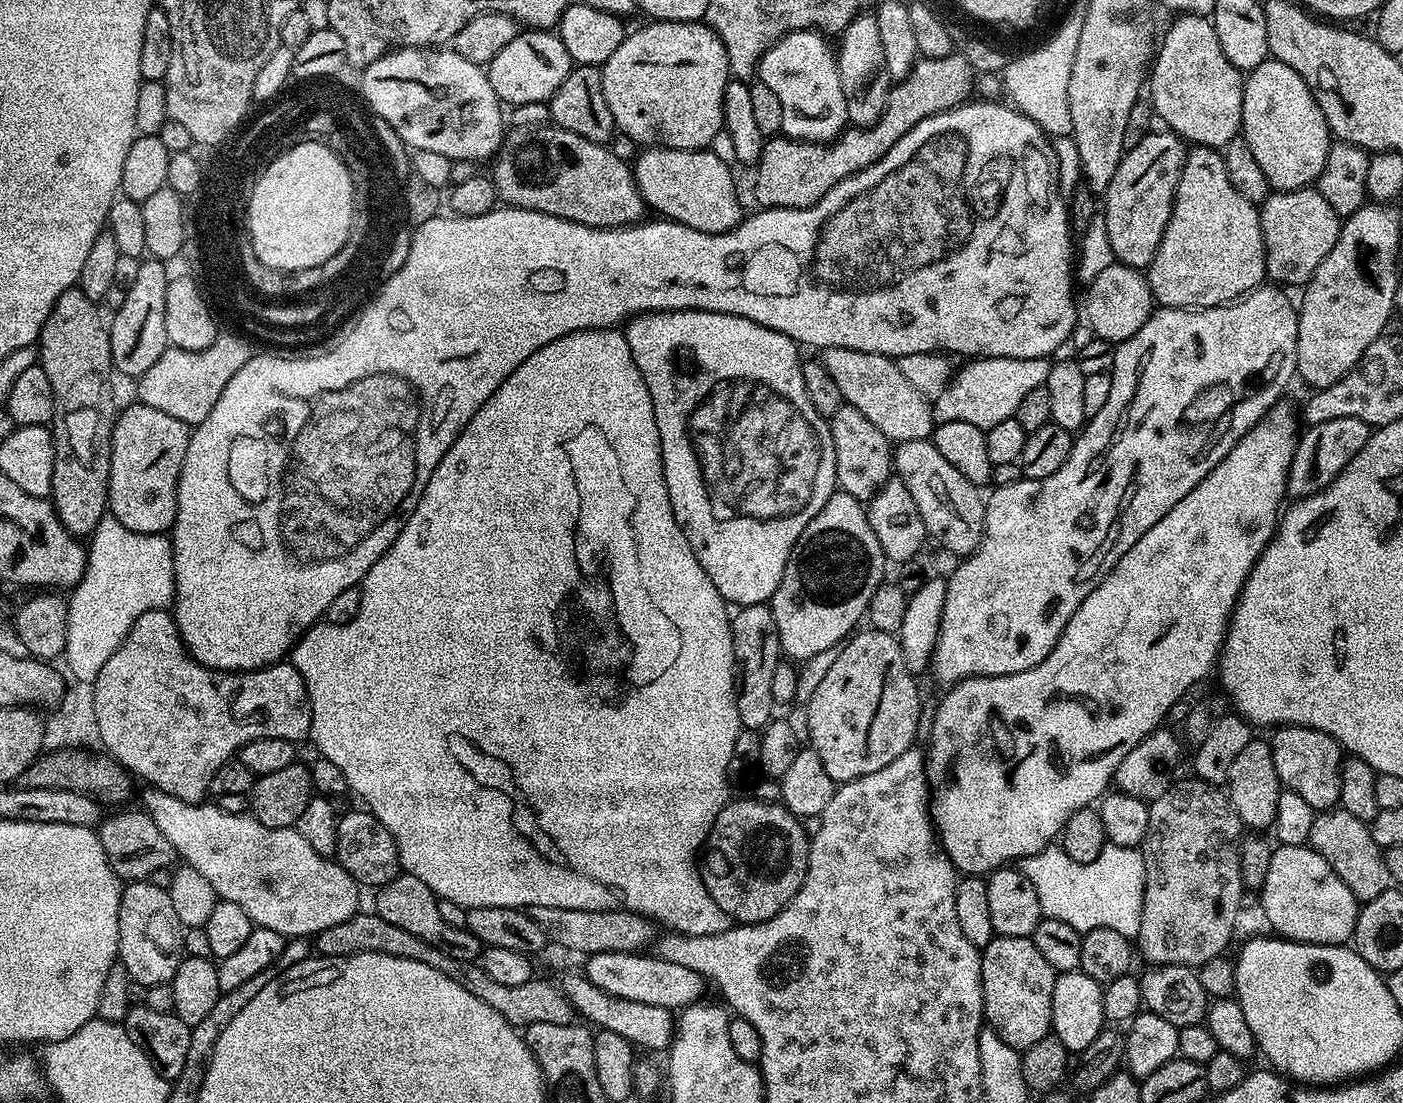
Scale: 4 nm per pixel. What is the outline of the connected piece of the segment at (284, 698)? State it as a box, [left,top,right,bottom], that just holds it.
[93,609,312,804]

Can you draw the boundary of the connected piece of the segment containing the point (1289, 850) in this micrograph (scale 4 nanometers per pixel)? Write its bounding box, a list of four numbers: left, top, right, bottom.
[1258,844,1361,945]

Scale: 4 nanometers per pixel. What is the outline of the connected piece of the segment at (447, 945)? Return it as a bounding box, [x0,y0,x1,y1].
[374,874,482,962]

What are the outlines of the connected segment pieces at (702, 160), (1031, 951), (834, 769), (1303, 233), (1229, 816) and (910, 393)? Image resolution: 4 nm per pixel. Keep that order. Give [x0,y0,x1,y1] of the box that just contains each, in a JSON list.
[[634,146,742,234],[981,936,1058,1050],[806,630,920,785],[1259,186,1341,286],[1138,778,1246,970],[820,347,935,443]]

